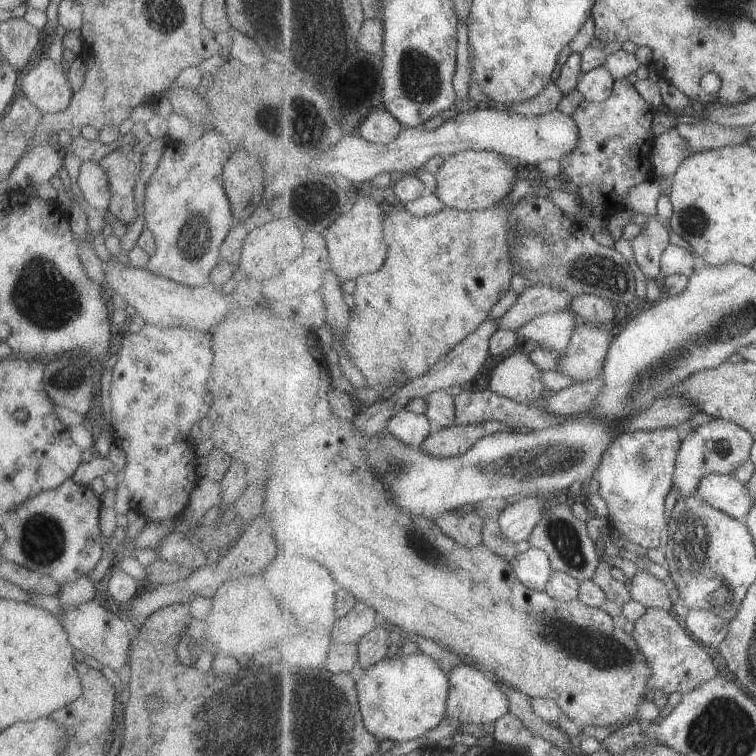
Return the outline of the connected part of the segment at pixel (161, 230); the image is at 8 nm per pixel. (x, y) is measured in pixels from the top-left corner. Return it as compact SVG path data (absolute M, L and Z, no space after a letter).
M202 132L191 144L171 143L163 150L157 168L150 175L144 186L143 220L144 228L153 234L155 252L149 254L145 268L154 275L159 275L177 284L200 287L211 283L211 270L221 260L219 248L227 232L235 221L232 218L228 198L223 185L223 164L227 162L231 149L224 135L215 132Z

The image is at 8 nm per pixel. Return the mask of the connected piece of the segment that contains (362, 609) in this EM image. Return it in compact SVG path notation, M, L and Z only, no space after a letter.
M363 600L358 601L347 616L334 624L331 641L357 645L368 632L377 628L378 616L378 612L375 612L369 604L365 604Z

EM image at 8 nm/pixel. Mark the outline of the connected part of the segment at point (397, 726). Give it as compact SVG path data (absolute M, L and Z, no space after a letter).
M420 650L410 654L397 652L392 657L381 660L367 672L356 676L356 679L365 728L368 728L369 732L380 738L381 741L393 740L397 744L421 738L430 730L437 728L447 716L451 690L450 678L447 678L447 674L441 670L438 660L433 660L431 656L423 654Z

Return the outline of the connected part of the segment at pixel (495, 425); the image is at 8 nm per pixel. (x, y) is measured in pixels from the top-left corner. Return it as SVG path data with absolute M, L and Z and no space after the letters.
M497 421L453 425L431 433L421 448L433 456L463 456L483 437L505 431L514 433L519 430Z

